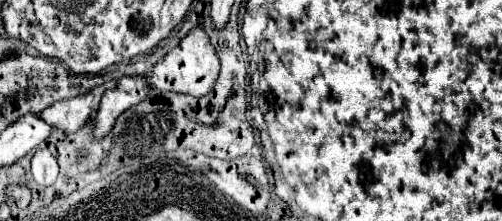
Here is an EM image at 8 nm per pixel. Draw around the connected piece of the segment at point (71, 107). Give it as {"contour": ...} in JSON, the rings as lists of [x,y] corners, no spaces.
{"contour":[[[110,81],[110,83],[102,83],[94,89],[90,89],[86,95],[56,101],[48,109],[44,109],[40,113],[40,117],[44,121],[48,121],[54,129],[60,129],[66,135],[74,133],[86,125],[86,121],[90,119],[92,113],[98,111],[104,91],[114,89],[114,87],[116,87],[116,81]]]}

